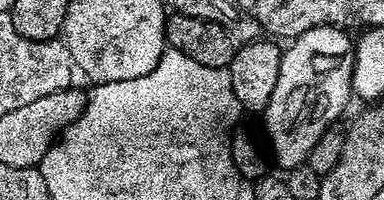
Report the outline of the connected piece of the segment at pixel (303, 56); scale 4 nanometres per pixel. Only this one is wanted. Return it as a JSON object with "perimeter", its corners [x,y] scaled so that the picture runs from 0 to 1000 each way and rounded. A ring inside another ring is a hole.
{"perimeter":[[[815,130],[737,245],[729,380],[698,500],[682,610],[714,765],[714,810],[734,860],[773,850],[805,795],[823,700],[917,510],[911,385],[922,355],[924,215],[885,130]]]}

